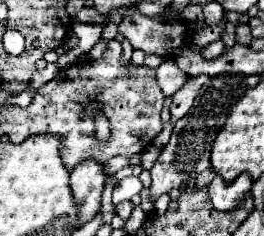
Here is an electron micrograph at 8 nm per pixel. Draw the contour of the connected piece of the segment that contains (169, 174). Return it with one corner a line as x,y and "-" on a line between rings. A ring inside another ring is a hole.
219,74
219,76
209,78
201,86
191,110
175,124
169,144
163,148
163,152
159,154
157,162
151,168
151,176
153,176
151,200
153,202
157,200
157,196
161,196
165,192
181,188
181,184
185,186
189,182
191,174
193,176
201,174
209,166
211,144
227,120
227,102
231,108
245,94
245,90
247,90
247,82
245,82
243,74

